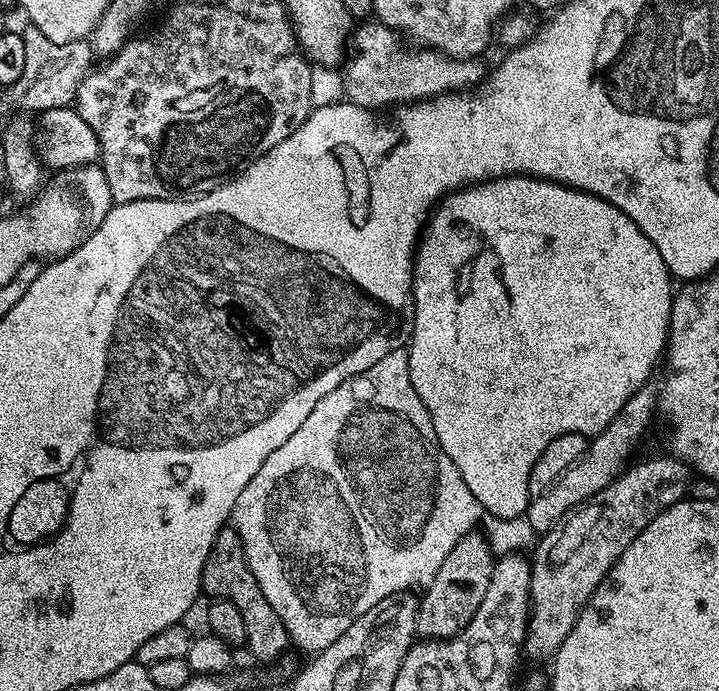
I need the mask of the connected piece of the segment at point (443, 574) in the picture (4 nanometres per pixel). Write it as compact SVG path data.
M473 530L453 543L450 554L446 554L446 562L442 562L438 574L434 574L434 582L423 589L416 606L417 637L448 640L460 633L474 614L478 614L478 606L482 606L482 598L486 598L486 589L490 587L494 563L491 543L478 533Z

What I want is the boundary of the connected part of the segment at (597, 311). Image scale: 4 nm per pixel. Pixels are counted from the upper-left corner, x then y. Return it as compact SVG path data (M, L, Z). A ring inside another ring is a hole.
M503 176L497 180L485 180L482 184L473 184L460 189L458 192L449 192L436 205L422 233L412 269L414 322L412 323L412 338L406 348L410 358L410 382L414 382L414 390L418 390L418 398L422 398L422 402L434 422L434 434L438 438L441 450L447 454L450 462L454 462L454 466L458 466L458 474L462 474L466 486L470 486L470 494L474 494L474 498L487 515L489 512L490 515L497 516L501 522L524 516L527 513L530 499L528 487L532 484L532 471L535 470L540 455L547 450L548 444L554 443L559 436L570 435L571 432L577 432L578 435L585 436L585 438L591 438L597 436L599 432L604 432L606 426L610 426L614 414L618 414L618 410L622 410L622 406L626 406L626 402L639 388L643 388L649 383L648 375L655 368L657 371L658 365L666 352L668 319L672 313L672 298L674 295L672 284L674 285L673 277L669 273L666 262L662 262L662 254L658 254L658 246L654 246L654 242L650 238L646 238L646 234L642 234L642 230L638 230L638 226L634 226L634 222L630 222L630 218L626 218L626 214L622 214L622 210L618 210L618 206L614 206L597 196L591 196L588 192L579 192L576 188L568 188L565 184L556 184L553 180L542 180L534 176Z

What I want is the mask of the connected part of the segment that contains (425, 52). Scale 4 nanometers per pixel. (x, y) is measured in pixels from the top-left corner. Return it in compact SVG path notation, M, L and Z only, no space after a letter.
M379 22L361 24L364 25L361 28L359 25L354 32L356 53L353 56L351 53L346 60L346 96L353 104L373 110L414 104L434 96L443 96L445 92L471 89L479 85L486 75L486 68L480 65L479 59L455 60L452 56L444 56L430 48L404 48L405 41L393 28Z

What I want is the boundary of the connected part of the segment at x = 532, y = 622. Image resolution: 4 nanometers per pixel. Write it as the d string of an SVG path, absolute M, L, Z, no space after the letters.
M652 456L635 464L625 467L610 486L598 490L589 500L583 500L539 537L540 545L538 540L536 553L530 556L532 606L522 649L527 659L529 656L532 660L551 661L555 657L562 642L566 642L566 634L574 630L588 599L606 579L626 546L630 546L662 510L689 495L690 469L677 456Z

